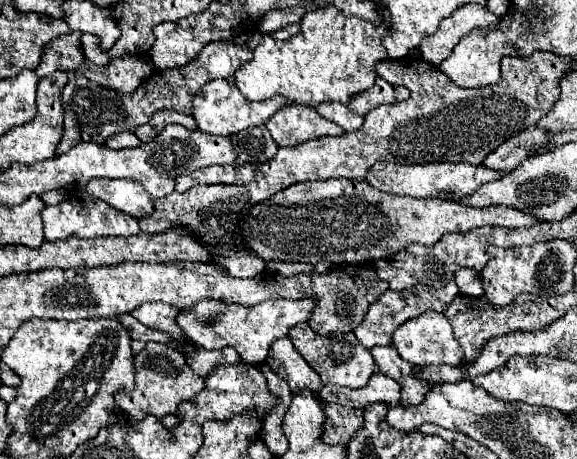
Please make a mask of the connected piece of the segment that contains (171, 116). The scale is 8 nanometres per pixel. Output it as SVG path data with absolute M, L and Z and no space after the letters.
M161 110L161 112L155 112L155 116L153 116L147 124L139 126L139 128L135 130L135 134L137 134L137 138L139 138L141 142L149 142L149 140L153 140L167 124L181 124L181 126L185 126L185 128L189 128L189 130L195 130L195 128L197 128L193 116L179 114L179 112L175 112L175 110Z

